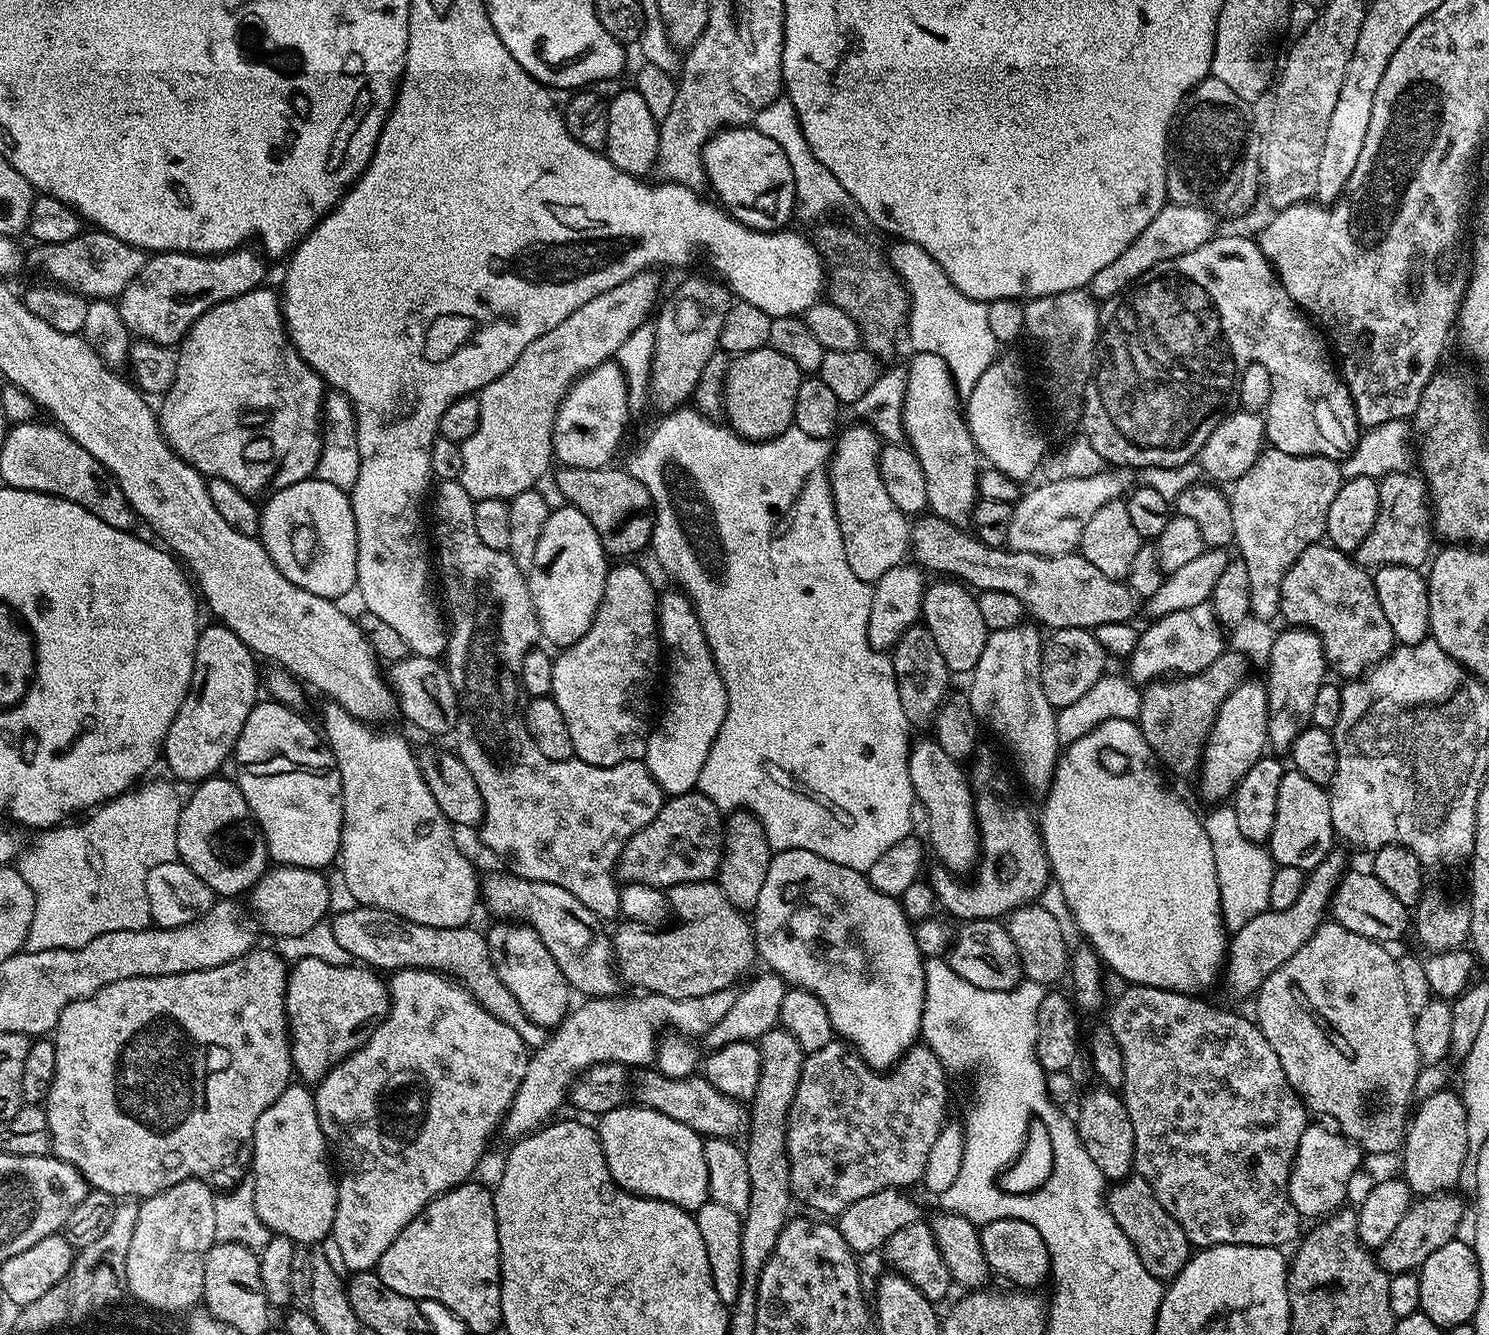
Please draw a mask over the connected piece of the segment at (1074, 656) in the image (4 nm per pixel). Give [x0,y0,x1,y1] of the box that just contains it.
[1039,628,1110,710]

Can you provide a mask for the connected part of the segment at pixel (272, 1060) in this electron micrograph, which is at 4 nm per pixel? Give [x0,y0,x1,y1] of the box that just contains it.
[42,946,294,1198]

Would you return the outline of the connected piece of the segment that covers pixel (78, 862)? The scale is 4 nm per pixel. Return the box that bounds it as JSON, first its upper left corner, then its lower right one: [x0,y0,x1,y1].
[18,780,182,951]

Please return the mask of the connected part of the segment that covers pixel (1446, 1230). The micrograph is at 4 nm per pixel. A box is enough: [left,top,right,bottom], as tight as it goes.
[1378,1190,1464,1274]

